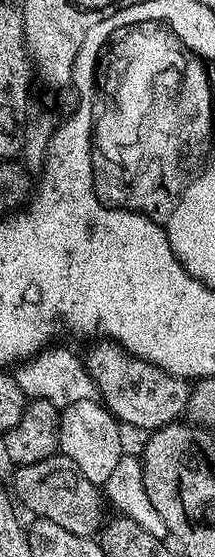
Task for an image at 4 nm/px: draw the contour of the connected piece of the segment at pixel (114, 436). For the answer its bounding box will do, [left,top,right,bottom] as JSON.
[59,400,123,487]

